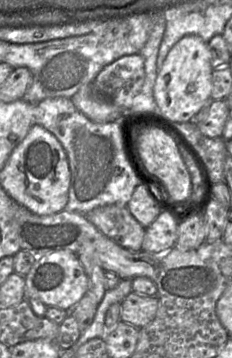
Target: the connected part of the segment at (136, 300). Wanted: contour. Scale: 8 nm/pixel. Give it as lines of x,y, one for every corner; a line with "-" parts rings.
131,291
121,302
120,320
142,328
155,317
158,309
156,296
147,296

